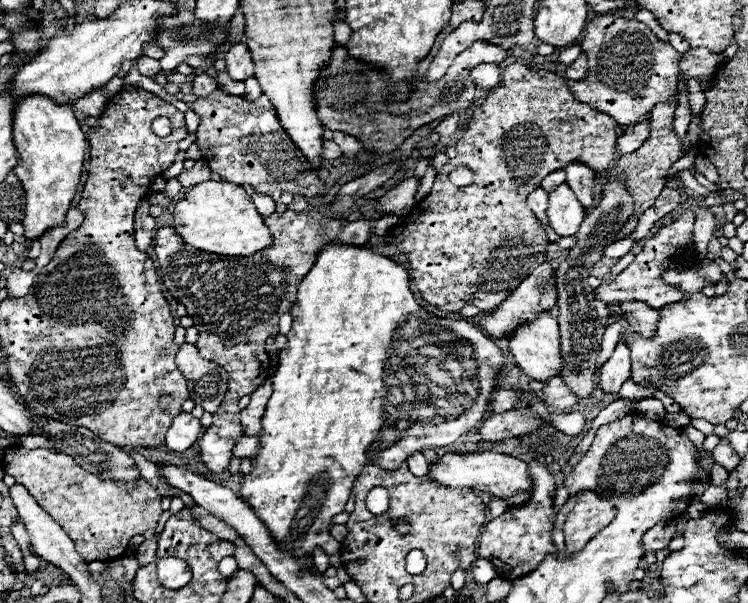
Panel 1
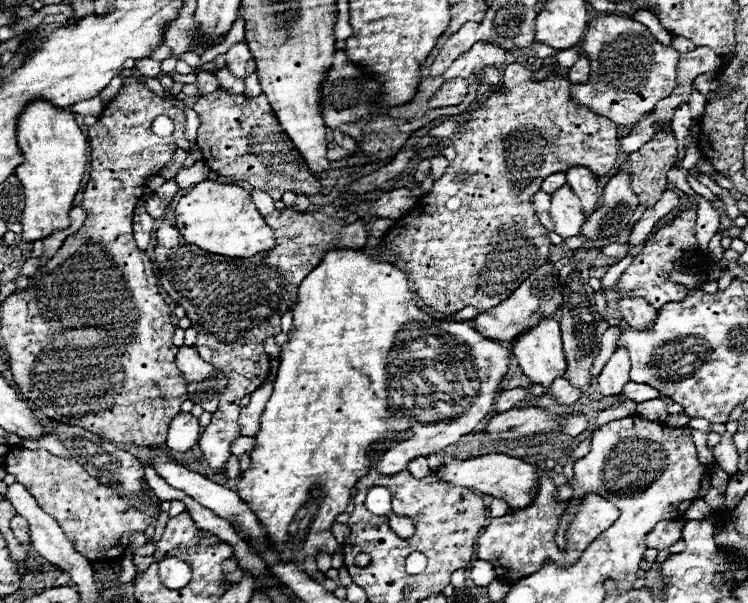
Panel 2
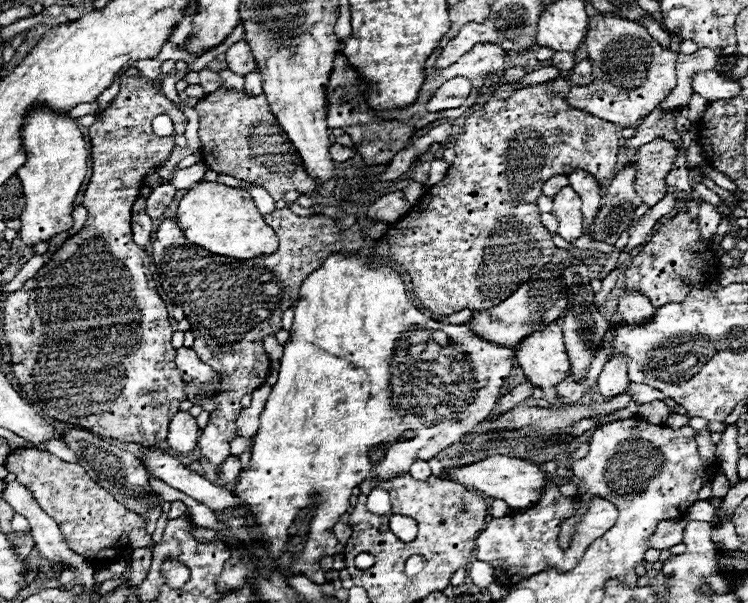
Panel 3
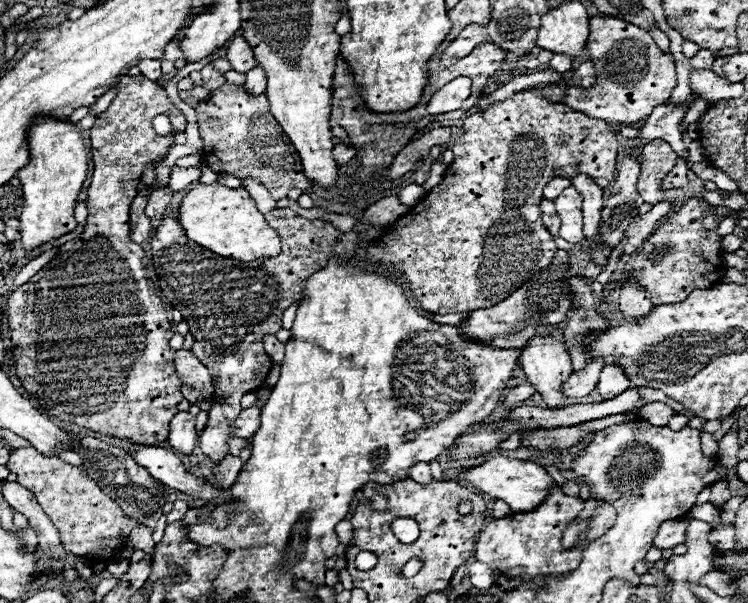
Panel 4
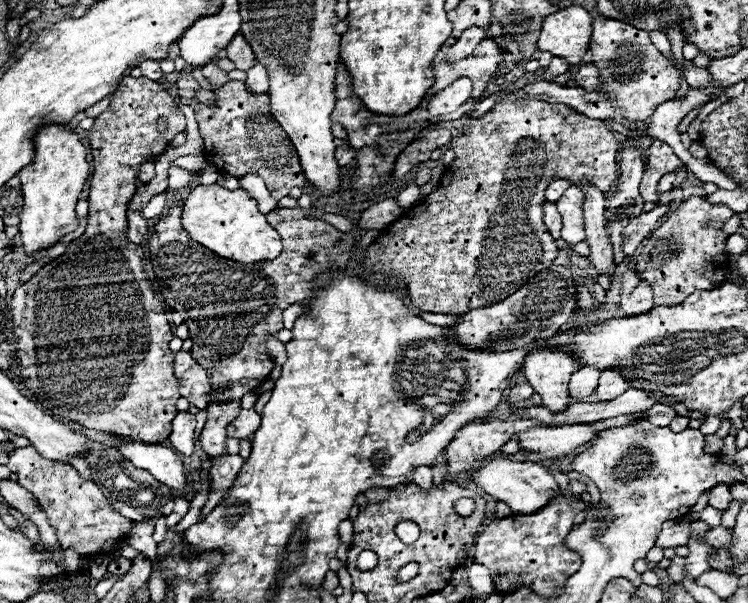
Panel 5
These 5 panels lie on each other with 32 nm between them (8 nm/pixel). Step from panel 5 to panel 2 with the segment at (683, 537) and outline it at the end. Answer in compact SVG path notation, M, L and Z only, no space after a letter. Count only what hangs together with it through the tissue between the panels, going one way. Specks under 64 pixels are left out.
M662 520L660 524L656 524L652 534L646 536L646 546L656 548L656 550L670 548L674 542L682 538L684 524L686 524L684 520Z

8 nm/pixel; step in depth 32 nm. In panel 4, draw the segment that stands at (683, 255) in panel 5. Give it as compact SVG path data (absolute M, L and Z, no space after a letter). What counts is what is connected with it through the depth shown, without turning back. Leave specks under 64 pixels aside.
M688 198L680 210L668 216L668 220L660 224L642 244L642 250L636 256L640 258L640 268L630 270L630 274L636 282L652 292L654 304L678 304L680 300L686 300L692 290L708 290L722 280L726 266L722 260L724 250L720 242L724 236L720 236L716 230L702 228L704 212L708 208L718 222L732 214L732 210L726 206L708 206L704 198Z

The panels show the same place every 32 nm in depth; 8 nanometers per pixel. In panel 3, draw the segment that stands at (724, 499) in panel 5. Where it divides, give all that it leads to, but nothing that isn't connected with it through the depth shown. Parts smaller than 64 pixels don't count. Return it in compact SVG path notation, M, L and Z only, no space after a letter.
M718 474L718 476L712 480L712 496L724 500L726 494L728 494L728 480L726 480L724 474Z

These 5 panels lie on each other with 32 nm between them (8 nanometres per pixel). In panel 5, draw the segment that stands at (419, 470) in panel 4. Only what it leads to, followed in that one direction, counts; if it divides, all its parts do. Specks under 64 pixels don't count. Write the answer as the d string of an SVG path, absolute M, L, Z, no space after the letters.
M416 468L416 472L414 472L414 482L416 482L424 492L428 492L428 490L434 486L432 470L430 470L430 468Z

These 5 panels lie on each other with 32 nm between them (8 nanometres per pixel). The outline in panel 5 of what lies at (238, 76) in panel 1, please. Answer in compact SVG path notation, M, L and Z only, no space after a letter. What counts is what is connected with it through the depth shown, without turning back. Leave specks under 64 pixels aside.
M236 34L232 38L232 42L228 44L226 50L228 50L228 58L236 64L238 70L248 70L254 64L258 64L256 62L256 56L254 56L254 52L250 48L250 44L246 42L246 38L242 34Z

